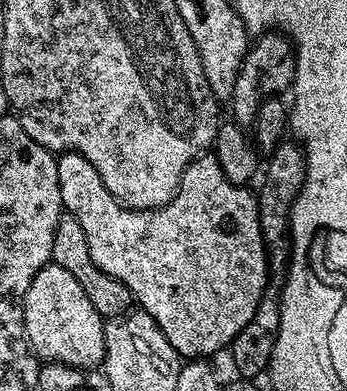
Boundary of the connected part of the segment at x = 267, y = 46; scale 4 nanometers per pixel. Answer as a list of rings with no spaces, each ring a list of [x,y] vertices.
[[[276,30],[258,35],[250,43],[249,52],[243,58],[239,78],[235,78],[235,90],[231,97],[231,105],[233,104],[232,119],[242,128],[252,129],[257,122],[259,106],[263,106],[265,100],[280,97],[292,89],[296,65],[297,53],[292,40],[288,36]]]

